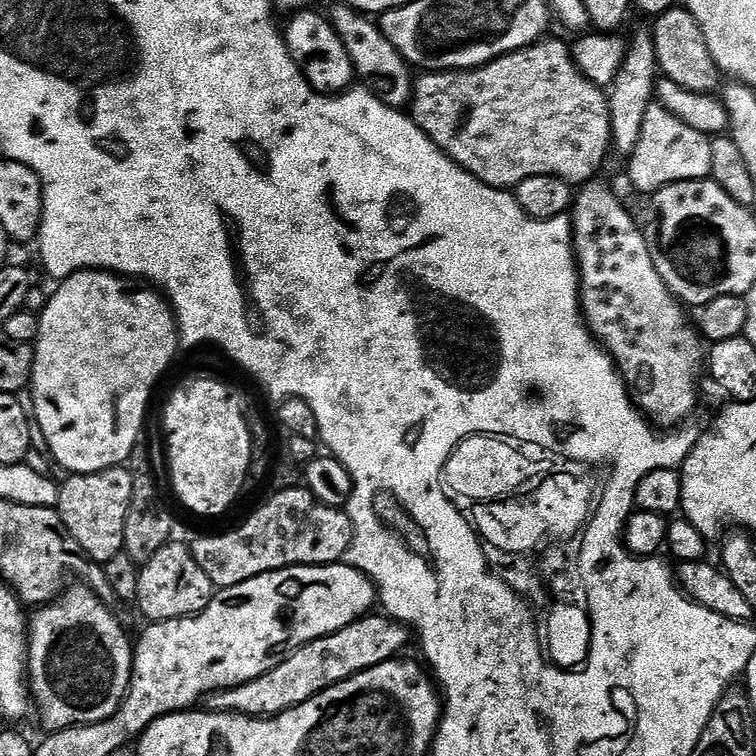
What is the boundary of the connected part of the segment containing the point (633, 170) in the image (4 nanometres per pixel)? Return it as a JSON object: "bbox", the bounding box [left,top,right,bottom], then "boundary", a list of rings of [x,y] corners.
{"bbox":[627,102,712,193],"boundary":[[[656,102],[646,110],[638,146],[635,146],[632,155],[627,157],[628,176],[638,191],[649,191],[648,193],[657,186],[677,184],[680,180],[706,180],[712,175],[711,149],[712,140],[707,135],[691,129],[686,122],[680,121]]]}

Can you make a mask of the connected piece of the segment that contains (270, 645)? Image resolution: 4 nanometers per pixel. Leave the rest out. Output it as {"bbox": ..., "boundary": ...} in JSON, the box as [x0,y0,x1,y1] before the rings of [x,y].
{"bbox":[110,562,368,738],"boundary":[[[341,562],[338,564],[296,564],[292,568],[283,568],[282,570],[274,570],[262,574],[258,578],[250,578],[246,582],[242,582],[238,586],[230,586],[229,588],[221,588],[213,595],[212,601],[206,606],[206,610],[202,610],[197,616],[183,616],[180,620],[162,620],[152,622],[147,625],[148,629],[137,639],[134,644],[132,653],[132,677],[128,683],[128,692],[124,695],[128,700],[128,704],[121,702],[123,708],[128,708],[128,716],[117,716],[116,720],[110,717],[112,724],[132,724],[132,732],[136,733],[138,738],[148,729],[158,718],[168,716],[171,712],[183,712],[191,709],[193,706],[199,705],[202,698],[207,698],[211,692],[221,692],[227,688],[237,688],[246,682],[250,682],[254,678],[258,678],[262,674],[266,674],[274,666],[280,664],[281,658],[288,655],[294,648],[300,648],[304,644],[314,642],[323,636],[334,634],[338,630],[342,630],[346,626],[350,626],[367,615],[368,609],[368,592],[364,592],[364,588],[352,588],[352,572],[348,572],[352,566],[351,563]]]}

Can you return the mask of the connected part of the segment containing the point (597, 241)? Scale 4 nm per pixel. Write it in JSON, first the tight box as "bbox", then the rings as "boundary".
{"bbox":[570,188,706,430],"boundary":[[[580,188],[579,193],[584,196],[584,200],[576,200],[580,203],[580,208],[572,205],[570,212],[570,219],[572,221],[572,247],[576,249],[576,266],[580,270],[580,310],[584,317],[584,322],[588,326],[589,332],[595,336],[600,347],[604,349],[612,358],[613,364],[616,366],[616,371],[619,372],[620,377],[624,379],[624,386],[628,390],[629,396],[632,397],[633,404],[648,417],[649,421],[657,429],[672,430],[677,426],[685,423],[689,419],[688,416],[696,408],[696,383],[700,380],[700,372],[702,376],[702,369],[706,364],[706,348],[702,343],[702,337],[695,327],[692,328],[688,325],[688,316],[685,305],[673,296],[672,291],[666,286],[666,282],[662,282],[662,274],[658,274],[658,270],[652,261],[652,255],[648,249],[647,235],[642,231],[638,225],[632,221],[630,213],[624,209],[625,201],[618,195],[615,200],[612,197],[617,194],[615,191],[611,196],[608,193],[613,189],[606,192],[586,192]]]}

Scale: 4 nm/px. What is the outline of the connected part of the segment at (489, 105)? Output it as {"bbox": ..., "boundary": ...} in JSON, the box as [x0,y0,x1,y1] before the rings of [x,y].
{"bbox":[410,38,612,189],"boundary":[[[545,38],[538,44],[531,44],[528,48],[523,48],[517,52],[510,53],[512,60],[505,60],[504,57],[498,58],[494,62],[490,62],[486,66],[481,68],[471,68],[469,72],[424,72],[423,74],[417,75],[414,80],[414,87],[412,90],[412,99],[410,101],[410,115],[412,120],[424,131],[427,136],[434,141],[436,145],[440,147],[446,153],[449,158],[458,165],[459,168],[465,168],[465,170],[471,174],[471,176],[477,176],[483,184],[490,184],[494,188],[507,189],[509,186],[515,186],[521,184],[526,178],[534,178],[535,176],[556,176],[559,180],[567,180],[569,184],[573,186],[583,186],[593,179],[592,176],[600,167],[604,164],[604,159],[607,158],[608,152],[610,153],[610,145],[612,144],[611,134],[611,114],[608,109],[608,99],[605,89],[599,88],[591,84],[582,73],[578,70],[578,66],[572,61],[572,50],[567,43],[563,44],[560,40],[552,40],[553,38]]]}

